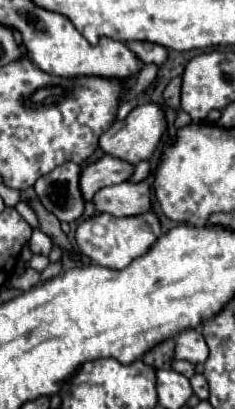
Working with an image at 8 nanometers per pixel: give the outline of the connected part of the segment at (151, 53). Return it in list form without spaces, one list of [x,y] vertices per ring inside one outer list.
[[[128,42],[126,44],[144,64],[164,64],[166,62],[166,48],[160,44],[152,44],[152,42]]]

